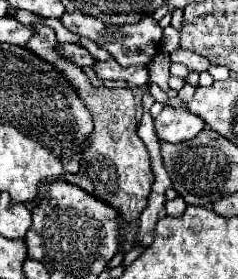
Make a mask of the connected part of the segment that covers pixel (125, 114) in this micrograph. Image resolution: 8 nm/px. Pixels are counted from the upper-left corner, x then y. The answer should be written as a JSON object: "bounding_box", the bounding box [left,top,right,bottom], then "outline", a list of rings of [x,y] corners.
{"bounding_box":[27,25,153,223],"outline":[[[33,25],[31,27],[35,31],[35,37],[27,43],[29,51],[35,51],[37,55],[43,55],[43,59],[47,59],[49,63],[55,63],[55,67],[59,67],[59,71],[63,69],[67,79],[71,79],[71,83],[75,83],[79,97],[85,101],[87,109],[93,115],[94,129],[91,133],[91,139],[83,151],[83,163],[77,175],[63,175],[63,181],[73,183],[77,187],[81,187],[83,191],[87,191],[89,195],[95,195],[97,199],[101,199],[103,203],[111,205],[127,223],[135,221],[141,211],[147,207],[149,195],[151,195],[151,185],[153,185],[153,171],[151,171],[151,163],[149,163],[149,151],[145,147],[145,143],[139,139],[137,135],[137,117],[135,117],[135,97],[129,88],[109,89],[99,87],[95,89],[89,79],[85,77],[85,73],[81,71],[81,67],[67,63],[65,59],[59,59],[59,55],[55,55],[55,31],[45,27],[45,25]]]}

